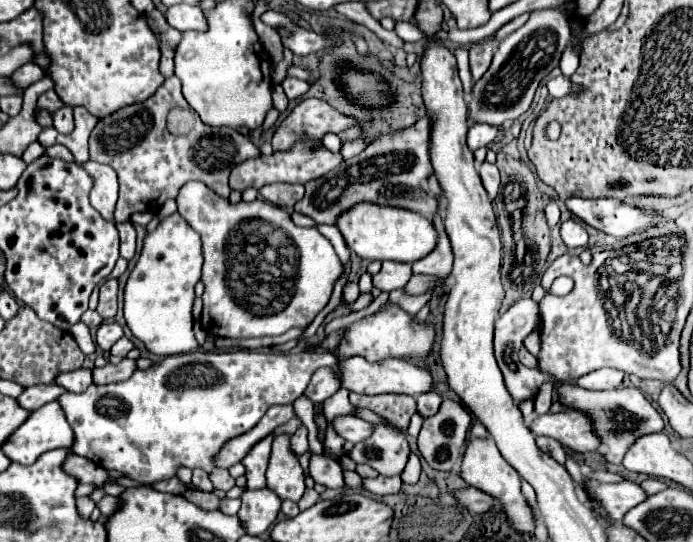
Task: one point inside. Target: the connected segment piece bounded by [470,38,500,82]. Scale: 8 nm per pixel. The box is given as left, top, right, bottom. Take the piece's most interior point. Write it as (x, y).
(480, 54)

